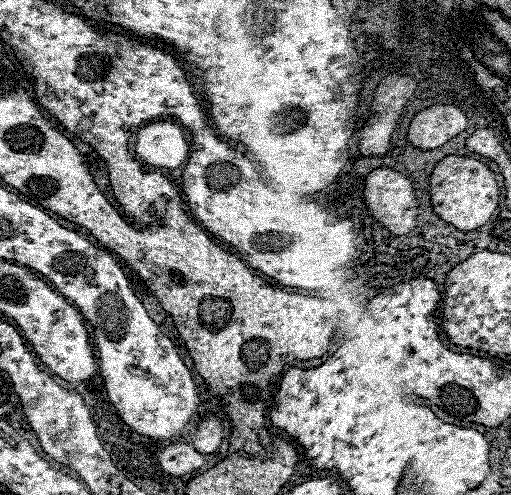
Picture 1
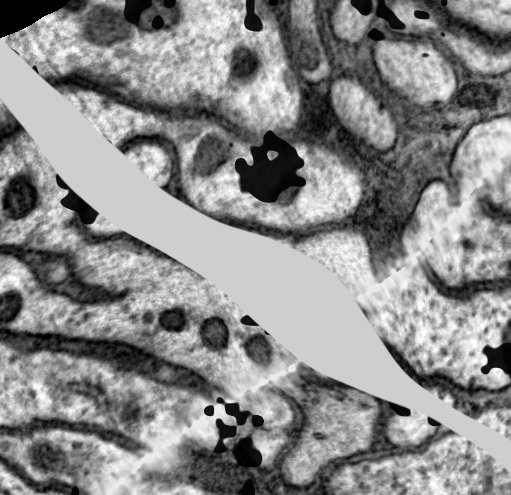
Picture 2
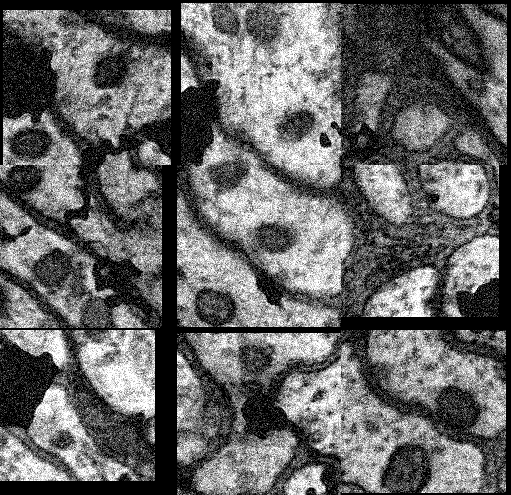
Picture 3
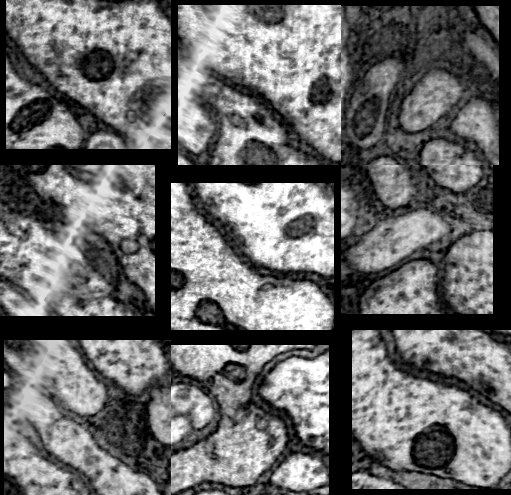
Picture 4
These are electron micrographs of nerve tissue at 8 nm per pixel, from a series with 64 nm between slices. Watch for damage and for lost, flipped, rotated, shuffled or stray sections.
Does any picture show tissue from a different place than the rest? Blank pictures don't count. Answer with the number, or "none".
none

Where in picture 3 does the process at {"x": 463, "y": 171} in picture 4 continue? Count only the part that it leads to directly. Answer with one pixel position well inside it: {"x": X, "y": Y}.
{"x": 455, "y": 180}

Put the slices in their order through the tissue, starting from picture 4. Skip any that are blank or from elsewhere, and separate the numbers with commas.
4, 2, 1, 3

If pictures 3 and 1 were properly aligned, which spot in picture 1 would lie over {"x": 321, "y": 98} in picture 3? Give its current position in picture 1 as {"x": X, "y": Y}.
{"x": 319, "y": 99}

